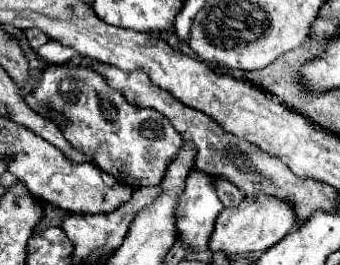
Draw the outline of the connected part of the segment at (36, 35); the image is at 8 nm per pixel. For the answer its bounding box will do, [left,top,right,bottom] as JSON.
[24,30,48,50]

